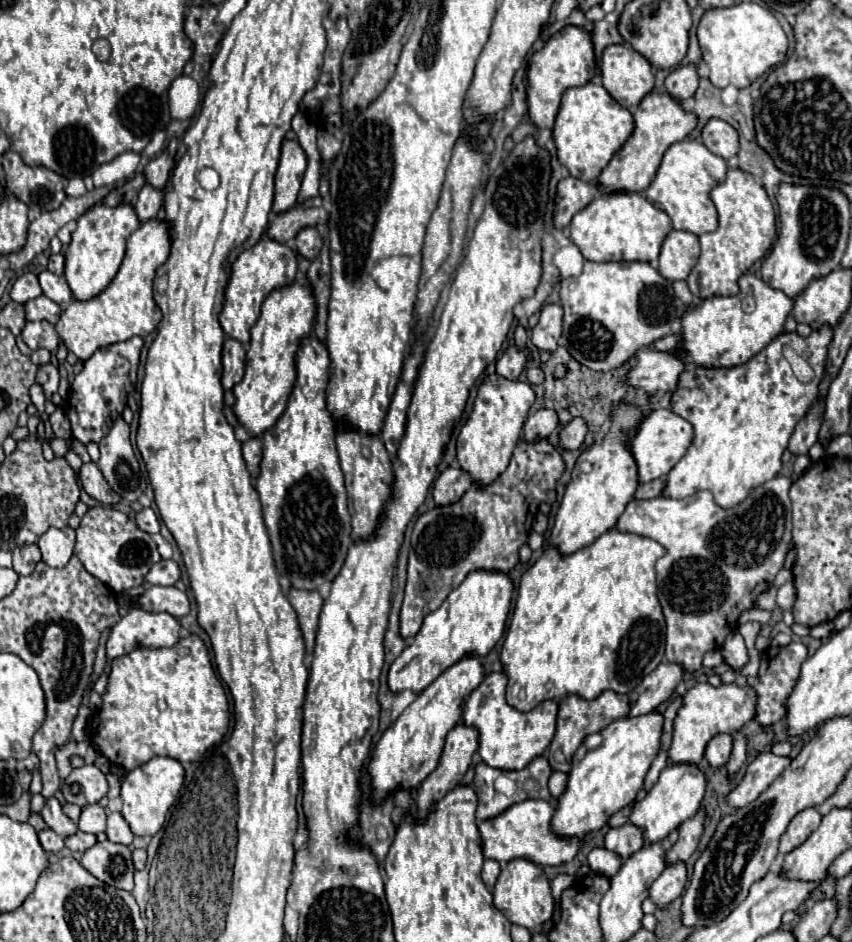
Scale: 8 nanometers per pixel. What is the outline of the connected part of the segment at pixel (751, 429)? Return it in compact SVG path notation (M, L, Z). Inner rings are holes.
M827 326L813 330L807 338L797 336L797 332L779 334L741 366L719 370L687 366L671 396L671 410L693 426L693 442L687 454L667 472L663 496L679 500L709 490L715 504L735 508L735 504L741 504L759 484L775 478L783 466L781 456L795 424L817 398L831 338L833 330ZM785 344L801 354L815 370L809 384L799 382L793 374L791 364L781 352Z

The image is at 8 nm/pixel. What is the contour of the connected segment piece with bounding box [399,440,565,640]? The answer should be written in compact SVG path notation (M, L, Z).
M547 440L535 444L519 442L509 468L493 484L485 488L473 484L459 502L431 508L417 518L411 534L407 586L399 616L399 632L405 640L419 632L423 618L437 610L469 572L487 570L507 574L515 568L519 548L527 542L533 514L537 514L541 502L549 502L549 498L551 504L555 502L555 484L563 470L561 454Z

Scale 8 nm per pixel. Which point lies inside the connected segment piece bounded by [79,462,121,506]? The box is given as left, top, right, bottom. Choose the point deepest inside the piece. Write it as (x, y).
(94, 484)

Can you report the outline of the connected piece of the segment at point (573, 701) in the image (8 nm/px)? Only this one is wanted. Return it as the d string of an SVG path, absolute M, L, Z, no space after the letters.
M609 690L603 692L595 700L585 700L579 696L565 696L563 700L559 700L557 730L555 730L555 736L553 736L547 752L545 752L545 758L551 764L551 770L569 772L571 756L575 754L575 750L583 742L583 738L589 734L601 732L607 724L611 724L611 720L619 720L619 716L627 716L627 714L629 714L629 698L609 692Z

